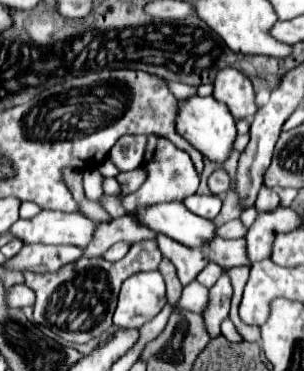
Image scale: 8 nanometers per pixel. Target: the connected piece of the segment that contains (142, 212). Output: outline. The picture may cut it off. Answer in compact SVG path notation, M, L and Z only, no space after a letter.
M159 203L151 209L139 209L137 219L187 247L201 247L215 239L217 225L191 213L183 203Z

